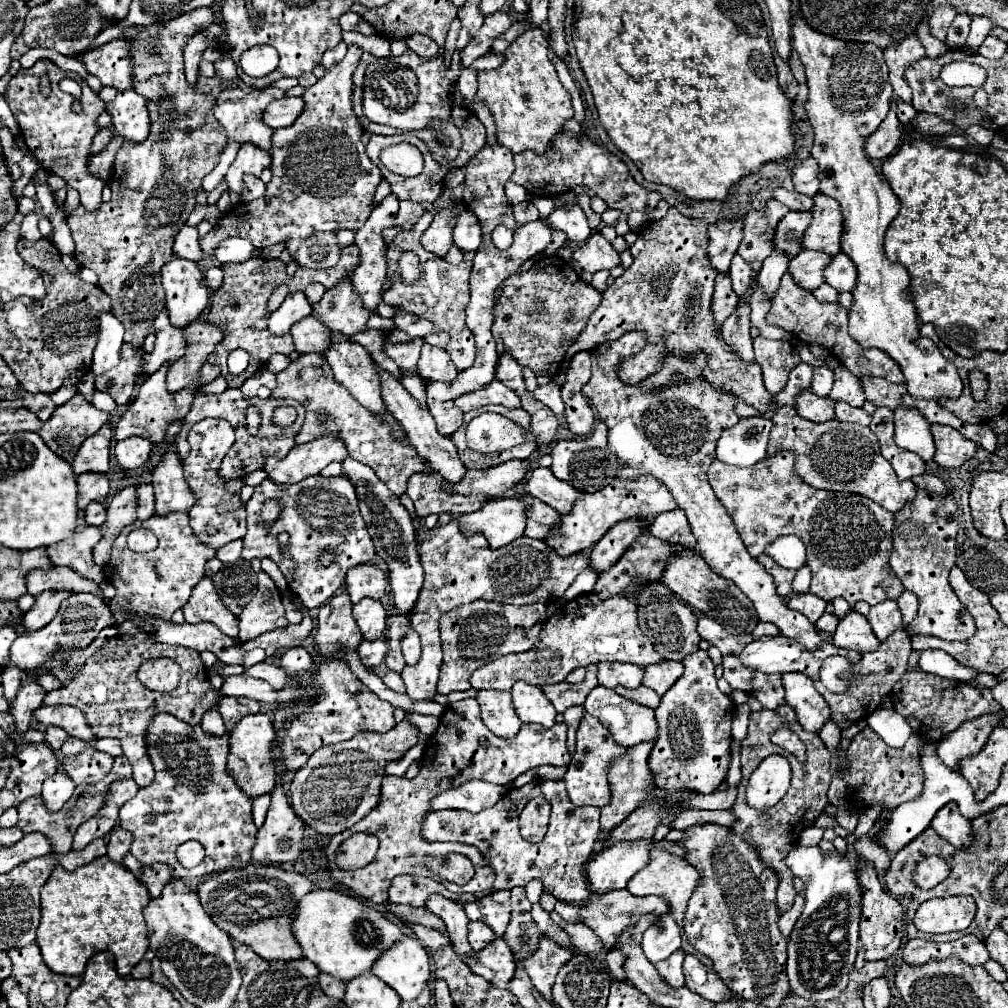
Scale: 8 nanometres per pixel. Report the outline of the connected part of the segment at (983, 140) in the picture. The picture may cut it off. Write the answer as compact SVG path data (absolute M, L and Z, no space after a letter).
M972 126L968 130L968 136L980 146L990 146L992 138L994 138L994 134L990 134L990 130L982 130L982 126Z

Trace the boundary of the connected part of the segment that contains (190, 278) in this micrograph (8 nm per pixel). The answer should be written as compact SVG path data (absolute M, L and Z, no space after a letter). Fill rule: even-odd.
M174 256L162 268L162 284L166 290L166 310L170 324L186 328L208 306L208 288L198 266L190 260Z

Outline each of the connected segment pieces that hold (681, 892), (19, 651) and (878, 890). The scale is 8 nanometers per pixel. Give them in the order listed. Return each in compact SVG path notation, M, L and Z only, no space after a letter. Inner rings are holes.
M652 846L650 848L650 862L646 864L646 868L638 874L634 874L634 878L630 878L628 882L628 892L632 896L662 896L670 902L670 908L674 908L674 918L678 924L682 924L684 920L684 912L686 912L686 906L688 906L688 900L694 892L694 888L698 886L698 880L700 880L700 874L698 870L694 870L694 866L690 866L682 856L676 856L676 854L670 854L668 850L660 848L660 846Z
M72 594L62 602L56 618L50 622L50 626L44 626L42 630L18 636L10 650L10 666L16 666L20 670L34 670L42 666L56 650L72 650L72 648L86 648L100 630L114 626L114 616L110 614L106 602L94 594Z
M860 864L860 886L862 886L862 920L860 920L860 942L866 946L866 960L886 960L890 958L902 944L904 936L904 908L886 894L884 886L880 884L876 870L872 864Z

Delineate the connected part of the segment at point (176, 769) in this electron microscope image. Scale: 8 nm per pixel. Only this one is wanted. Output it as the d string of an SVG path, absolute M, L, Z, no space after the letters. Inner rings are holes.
M154 714L146 730L146 748L156 770L156 778L152 784L138 788L136 796L120 810L120 826L134 836L130 854L144 866L150 862L162 862L170 868L172 878L182 880L204 880L222 870L250 864L250 852L258 828L252 822L252 798L246 798L246 794L234 786L234 780L224 770L228 758L228 734L210 736L200 726L190 726L172 714ZM188 840L198 840L206 850L202 864L192 870L182 868L176 860L176 848Z

